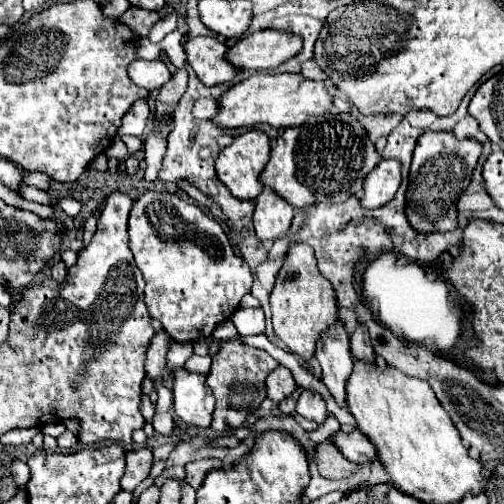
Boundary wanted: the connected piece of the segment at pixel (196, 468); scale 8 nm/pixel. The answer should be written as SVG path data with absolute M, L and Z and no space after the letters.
M200 459L200 461L192 461L186 463L186 483L194 489L198 489L206 477L208 471L212 469L220 469L222 461L220 459Z

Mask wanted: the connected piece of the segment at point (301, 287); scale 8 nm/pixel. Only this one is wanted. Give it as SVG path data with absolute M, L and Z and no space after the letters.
M306 243L290 245L286 259L278 271L274 289L270 293L270 307L272 307L272 323L278 339L284 341L292 353L296 353L308 363L310 357L314 355L320 333L326 331L330 325L334 325L338 315L334 289L330 281L318 271L314 249L310 245Z

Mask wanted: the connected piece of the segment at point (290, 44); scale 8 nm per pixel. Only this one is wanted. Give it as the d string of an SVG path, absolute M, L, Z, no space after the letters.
M264 29L228 47L226 61L230 61L230 65L234 65L236 69L266 71L294 57L300 49L302 39L298 35Z

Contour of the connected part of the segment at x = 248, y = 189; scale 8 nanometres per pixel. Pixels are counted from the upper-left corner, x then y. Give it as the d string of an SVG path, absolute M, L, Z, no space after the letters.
M246 131L242 135L238 135L232 145L224 147L216 159L216 177L230 189L230 193L236 199L246 199L246 201L254 201L260 193L262 193L262 183L260 183L260 173L266 167L270 157L270 139L266 133L262 131Z

